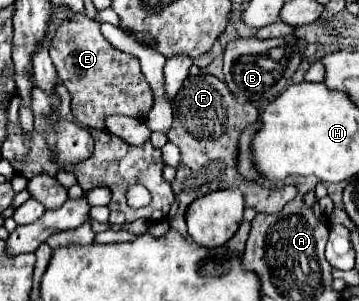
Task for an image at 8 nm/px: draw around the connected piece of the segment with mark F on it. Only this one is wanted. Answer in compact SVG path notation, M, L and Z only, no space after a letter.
M188 76L184 86L172 100L174 124L168 130L168 140L180 148L180 164L176 168L176 178L172 180L172 190L178 198L176 220L182 222L182 212L196 198L224 188L240 188L246 206L256 208L256 212L278 214L290 200L298 196L294 184L282 188L264 188L256 182L248 182L238 172L238 138L246 126L258 120L258 110L250 102L236 102L228 86L214 76Z

